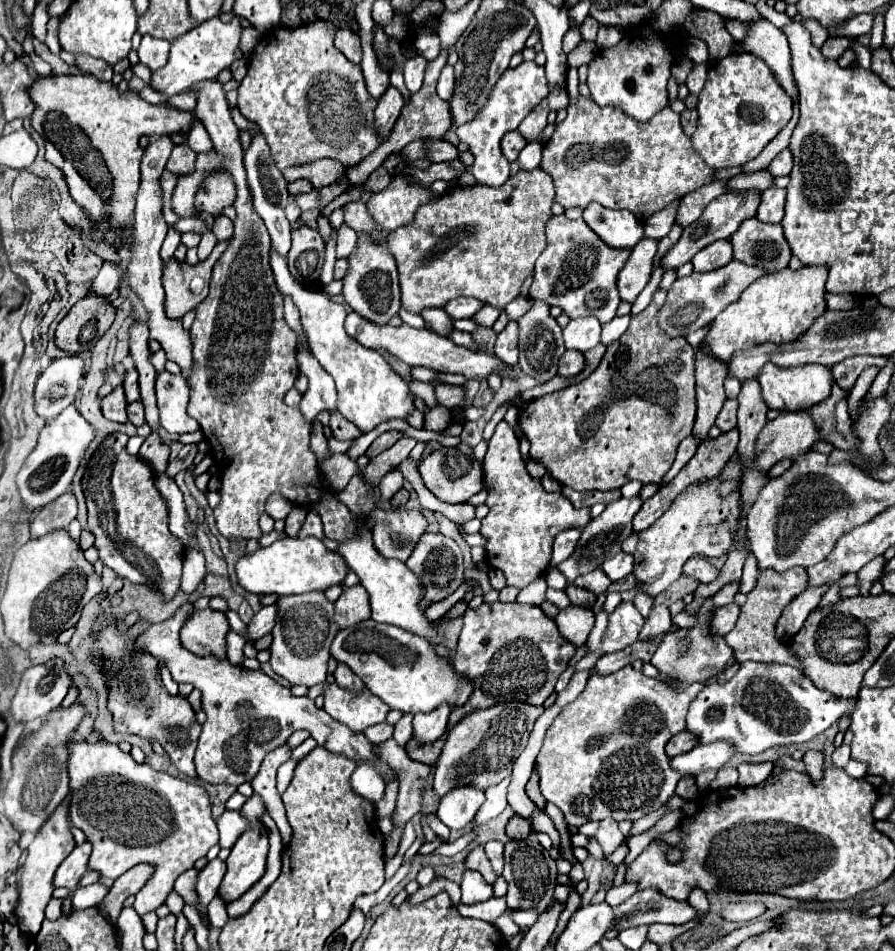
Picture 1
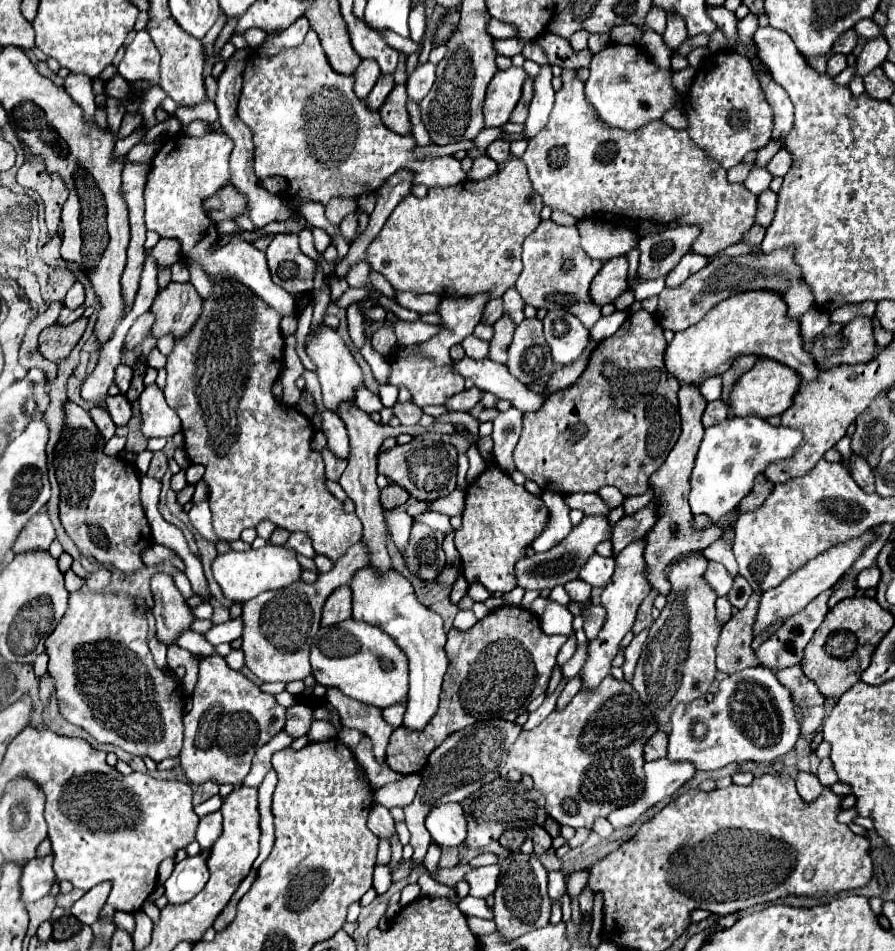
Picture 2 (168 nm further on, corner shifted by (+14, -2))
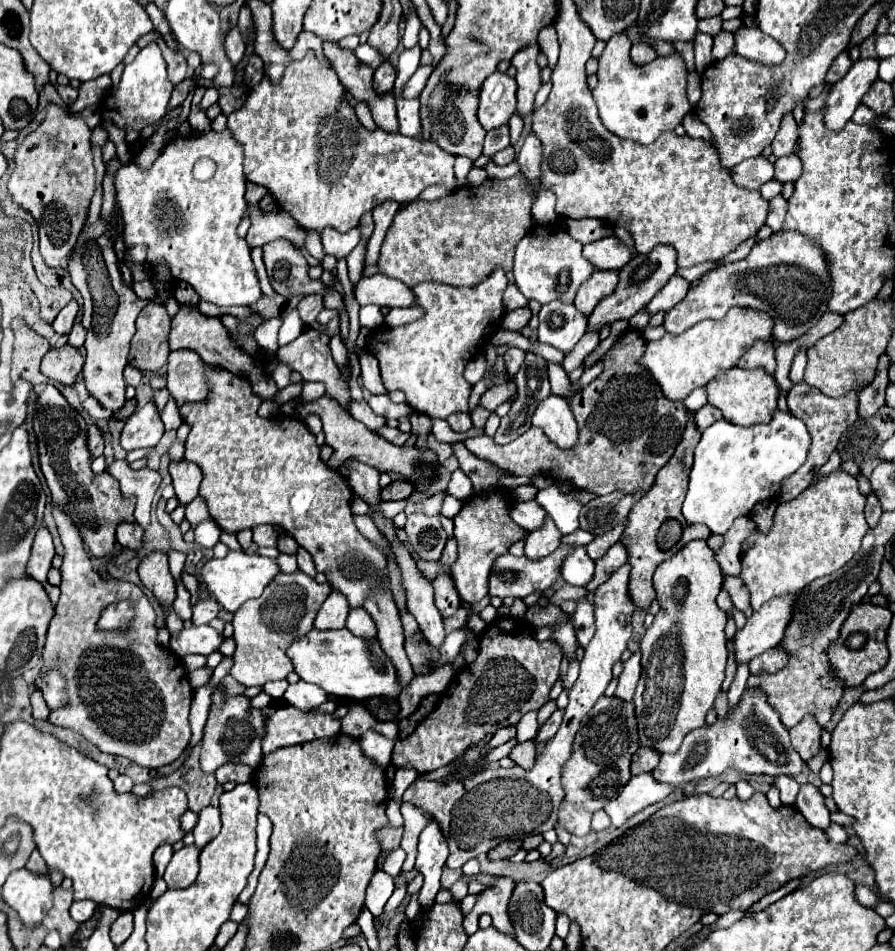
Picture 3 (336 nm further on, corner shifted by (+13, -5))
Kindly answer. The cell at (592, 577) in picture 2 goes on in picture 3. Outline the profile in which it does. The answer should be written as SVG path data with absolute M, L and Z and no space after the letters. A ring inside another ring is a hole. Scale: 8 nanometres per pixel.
M575 547L575 551L563 561L561 567L563 579L571 585L581 585L581 587L585 587L589 579L593 579L593 571L595 571L595 561L589 559L585 547Z

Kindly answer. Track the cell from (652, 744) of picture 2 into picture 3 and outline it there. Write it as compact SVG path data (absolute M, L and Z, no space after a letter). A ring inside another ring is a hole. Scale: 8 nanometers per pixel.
M639 747L639 751L633 755L631 759L631 773L637 775L637 773L647 773L647 771L653 771L659 763L661 755L659 751L653 751L649 747Z

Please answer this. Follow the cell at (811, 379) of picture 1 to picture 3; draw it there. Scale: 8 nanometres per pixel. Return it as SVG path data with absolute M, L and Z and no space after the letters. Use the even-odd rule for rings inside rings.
M733 367L729 371L721 371L717 379L707 383L707 393L709 393L709 403L721 409L727 421L737 425L769 423L769 419L773 419L773 411L777 409L777 399L779 399L779 387L775 377L769 375L767 371L761 371L761 367L757 369Z

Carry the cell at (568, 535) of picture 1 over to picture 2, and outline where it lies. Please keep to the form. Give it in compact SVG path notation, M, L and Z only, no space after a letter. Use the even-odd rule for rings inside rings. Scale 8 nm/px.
M544 492L542 500L548 508L548 522L546 522L546 528L542 530L542 534L536 536L536 540L532 542L534 552L546 552L546 550L554 548L572 530L572 524L568 518L570 508L562 500L562 496L556 492Z

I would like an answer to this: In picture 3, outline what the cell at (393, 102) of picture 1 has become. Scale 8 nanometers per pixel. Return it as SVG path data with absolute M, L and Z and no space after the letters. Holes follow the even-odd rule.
M383 63L379 69L375 69L373 75L373 89L383 95L393 91L393 81L395 81L395 69L389 63Z

